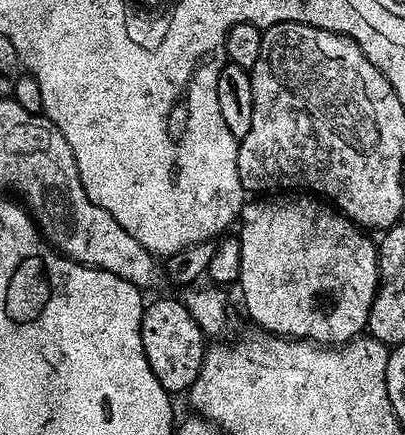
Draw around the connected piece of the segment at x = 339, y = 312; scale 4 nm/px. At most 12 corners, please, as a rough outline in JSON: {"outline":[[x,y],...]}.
{"outline":[[308,193],[245,202],[238,288],[257,328],[367,328],[371,234]]}

